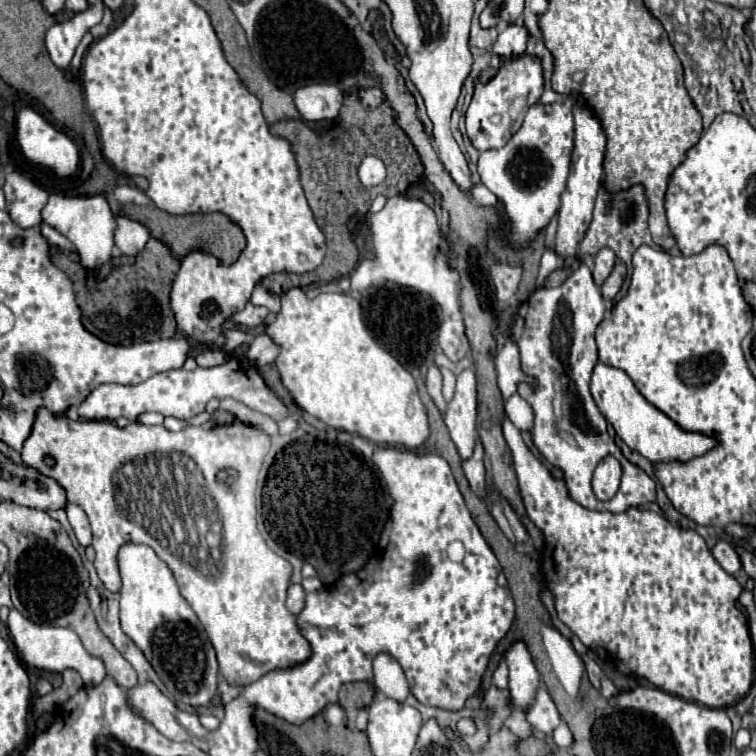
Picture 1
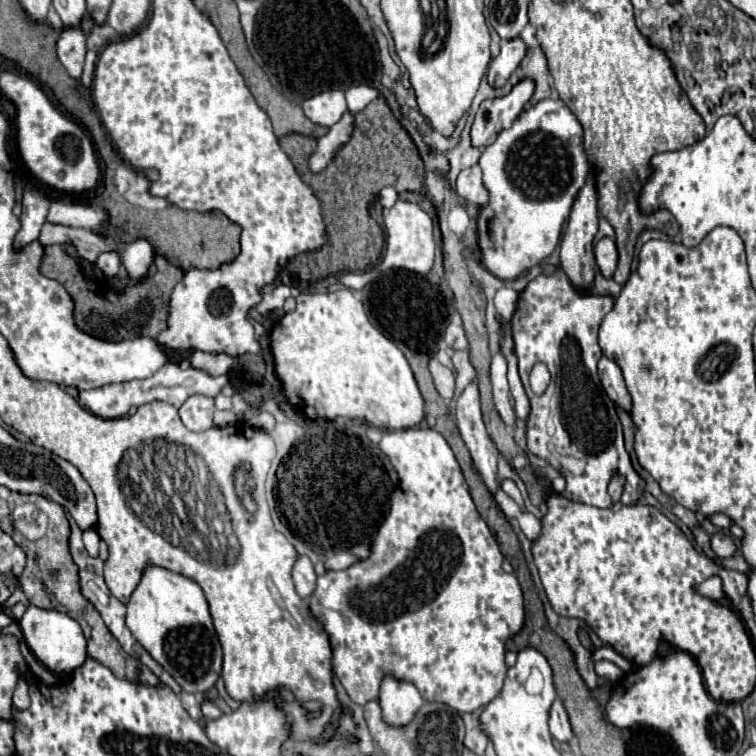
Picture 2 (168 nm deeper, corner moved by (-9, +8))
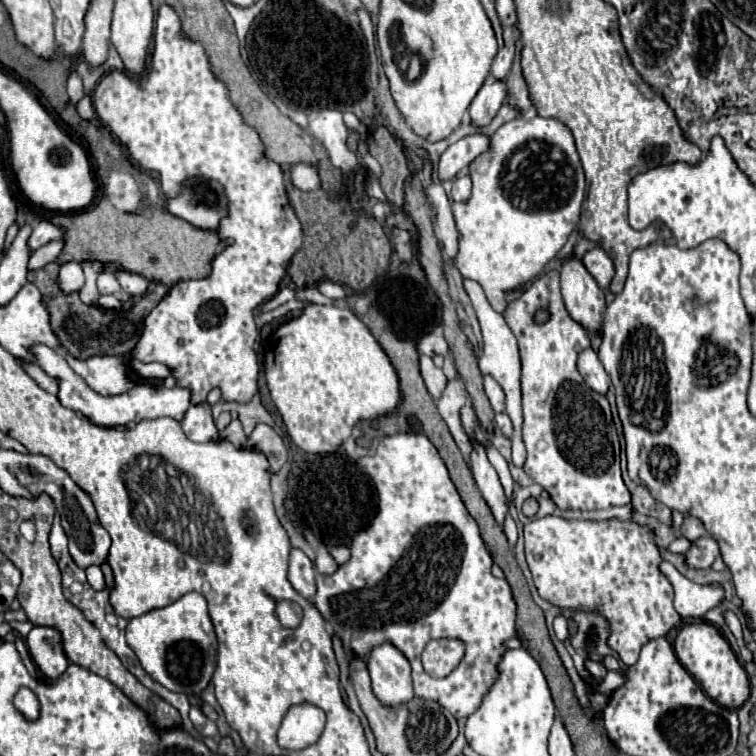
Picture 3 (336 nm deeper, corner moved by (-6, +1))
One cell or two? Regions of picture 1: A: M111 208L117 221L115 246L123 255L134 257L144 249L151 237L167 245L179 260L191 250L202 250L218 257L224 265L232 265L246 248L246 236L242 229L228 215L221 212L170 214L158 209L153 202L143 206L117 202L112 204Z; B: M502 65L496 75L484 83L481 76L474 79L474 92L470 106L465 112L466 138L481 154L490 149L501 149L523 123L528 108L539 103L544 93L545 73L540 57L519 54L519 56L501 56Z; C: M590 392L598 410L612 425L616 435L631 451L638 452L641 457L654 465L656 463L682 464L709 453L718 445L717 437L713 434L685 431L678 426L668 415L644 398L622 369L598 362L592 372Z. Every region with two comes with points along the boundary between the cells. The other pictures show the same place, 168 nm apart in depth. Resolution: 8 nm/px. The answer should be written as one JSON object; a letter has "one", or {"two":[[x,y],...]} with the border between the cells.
{"A":{"two":[[116,217],[122,214],[138,220],[151,236]]},"B":"one","C":"one"}

